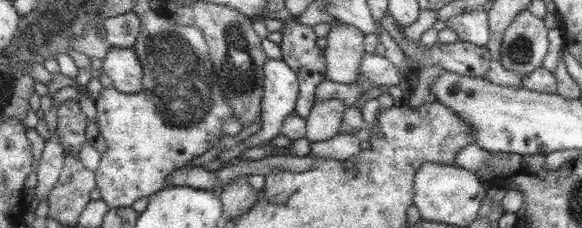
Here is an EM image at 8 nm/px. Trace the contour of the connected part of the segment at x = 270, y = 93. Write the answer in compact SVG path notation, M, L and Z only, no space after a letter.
M269 59L263 66L263 98L260 102L261 129L244 140L249 146L259 146L280 134L285 118L295 112L299 82L296 73L281 59Z

